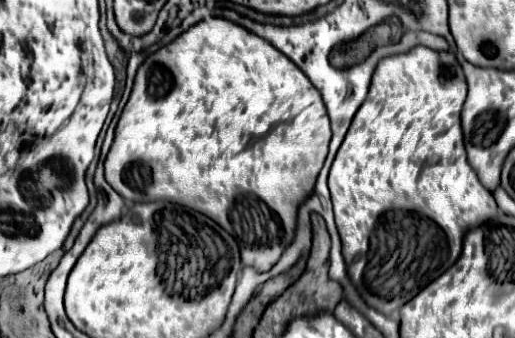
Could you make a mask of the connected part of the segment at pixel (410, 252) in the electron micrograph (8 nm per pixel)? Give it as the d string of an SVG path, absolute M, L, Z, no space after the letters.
M414 46L404 54L394 54L394 56L382 58L374 70L370 92L368 92L364 104L358 108L358 112L352 120L352 126L332 162L328 186L330 186L330 194L332 194L336 226L338 226L340 238L342 238L342 254L344 254L344 260L346 260L346 266L350 272L350 280L354 280L354 286L358 288L358 292L362 294L366 304L370 304L372 308L380 310L386 316L390 316L394 310L402 308L422 288L426 288L432 280L436 280L440 274L444 274L458 260L458 256L462 252L464 234L470 228L484 224L486 220L490 220L490 216L496 216L496 212L498 212L494 196L490 194L488 188L482 186L474 168L466 160L464 138L462 138L462 128L460 128L460 110L466 100L466 90L468 90L468 84L466 84L464 70L462 70L456 54L450 50L432 50L426 46Z

